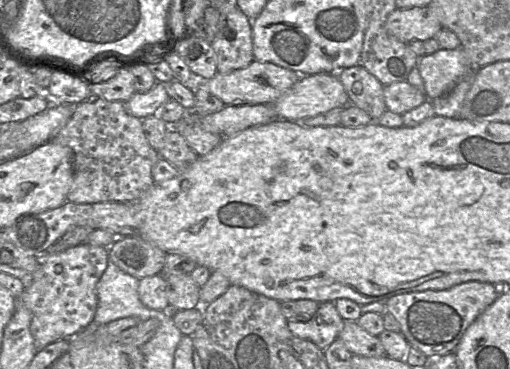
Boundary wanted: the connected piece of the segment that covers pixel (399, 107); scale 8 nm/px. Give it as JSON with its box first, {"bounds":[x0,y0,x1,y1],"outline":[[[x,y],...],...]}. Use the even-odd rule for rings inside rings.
{"bounds":[384,80,427,114],"outline":[[[407,80],[384,86],[384,101],[386,109],[396,113],[404,114],[427,100],[425,89],[419,90]]]}

